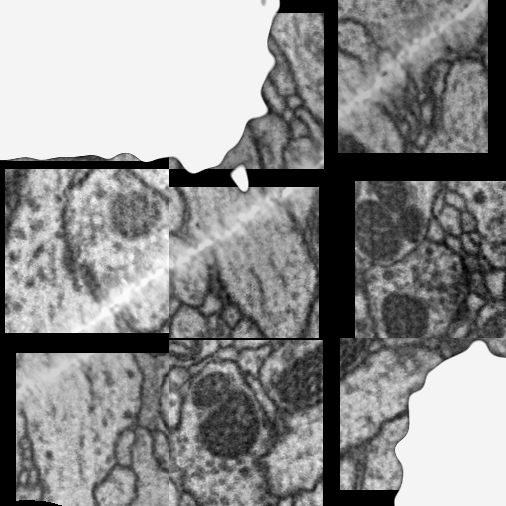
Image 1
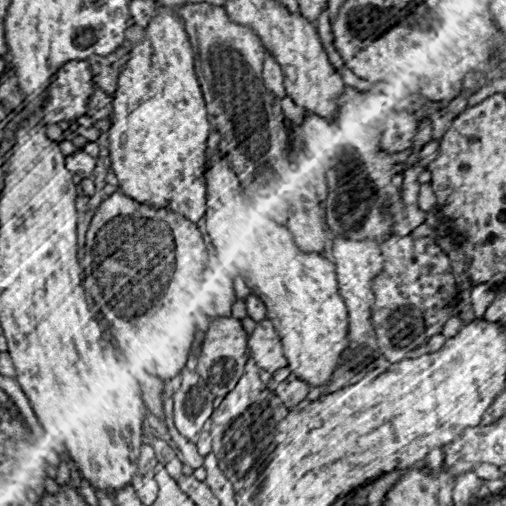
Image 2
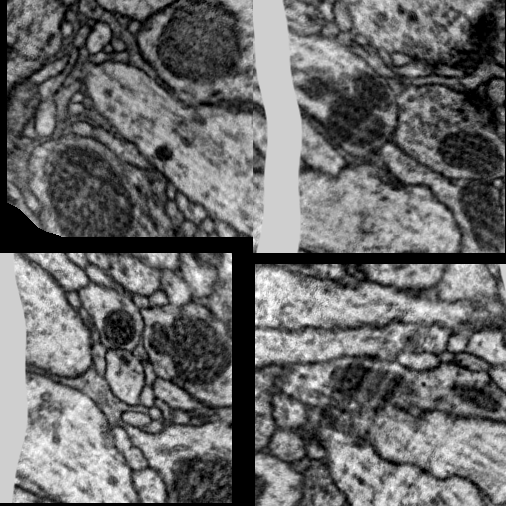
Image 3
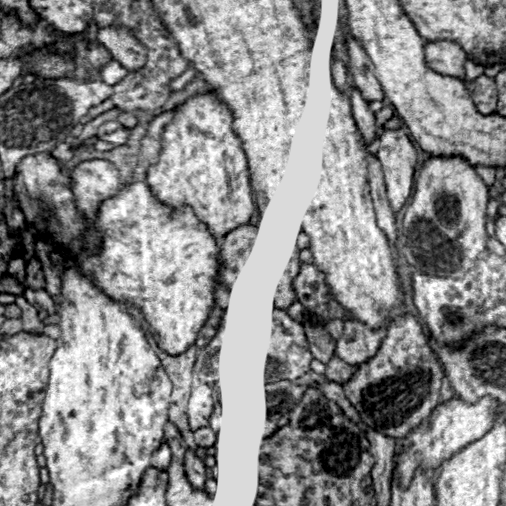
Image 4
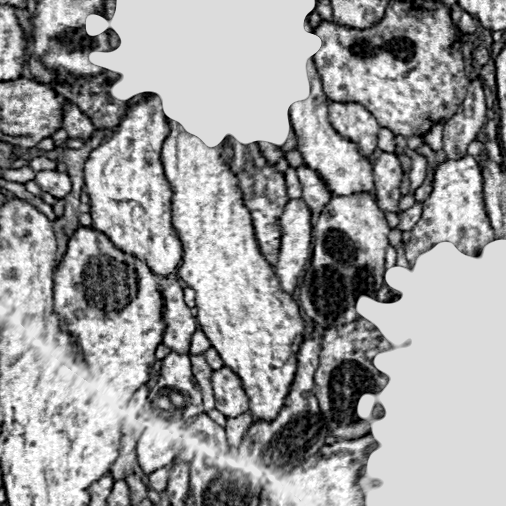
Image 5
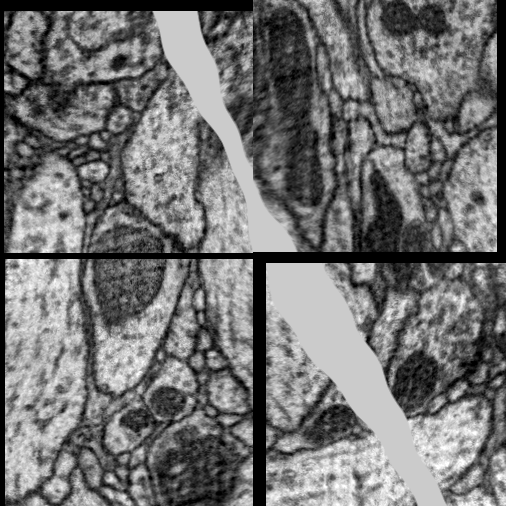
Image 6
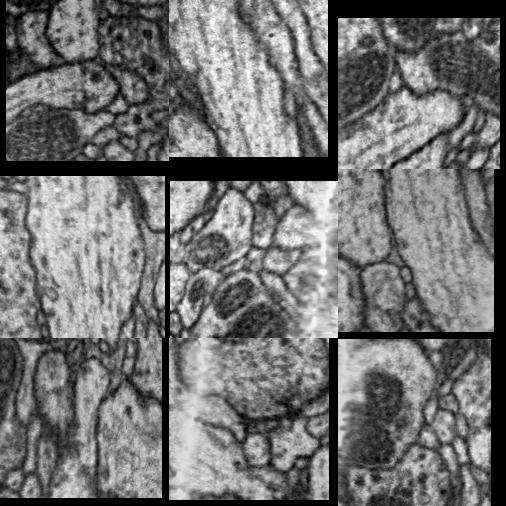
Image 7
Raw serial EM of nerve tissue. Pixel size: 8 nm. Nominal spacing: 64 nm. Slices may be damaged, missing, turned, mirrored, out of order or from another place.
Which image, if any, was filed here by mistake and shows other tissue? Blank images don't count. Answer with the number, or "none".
none

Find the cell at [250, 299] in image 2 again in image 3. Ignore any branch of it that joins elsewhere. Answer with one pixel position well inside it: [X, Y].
[98, 258]

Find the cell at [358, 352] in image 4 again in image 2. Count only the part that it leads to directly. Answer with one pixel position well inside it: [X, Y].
[265, 344]

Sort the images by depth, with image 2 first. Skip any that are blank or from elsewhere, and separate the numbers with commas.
2, 6, 3, 5, 1, 7, 4

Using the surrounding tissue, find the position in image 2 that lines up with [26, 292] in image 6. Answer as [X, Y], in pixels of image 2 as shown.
[26, 304]

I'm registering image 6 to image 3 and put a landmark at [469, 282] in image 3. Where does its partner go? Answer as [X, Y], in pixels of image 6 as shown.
[393, 94]

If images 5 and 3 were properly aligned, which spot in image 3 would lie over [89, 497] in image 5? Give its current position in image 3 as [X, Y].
[122, 459]

